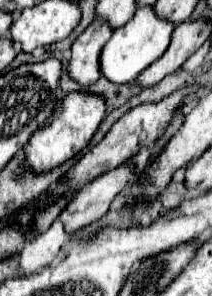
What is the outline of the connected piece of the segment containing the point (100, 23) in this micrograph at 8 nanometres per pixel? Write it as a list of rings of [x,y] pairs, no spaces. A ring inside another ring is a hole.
[[[97,18],[73,42],[67,72],[83,88],[93,84],[101,76],[101,72],[99,72],[99,52],[103,50],[103,44],[107,44],[111,34],[113,34],[113,28],[107,26],[107,22],[103,18]]]

